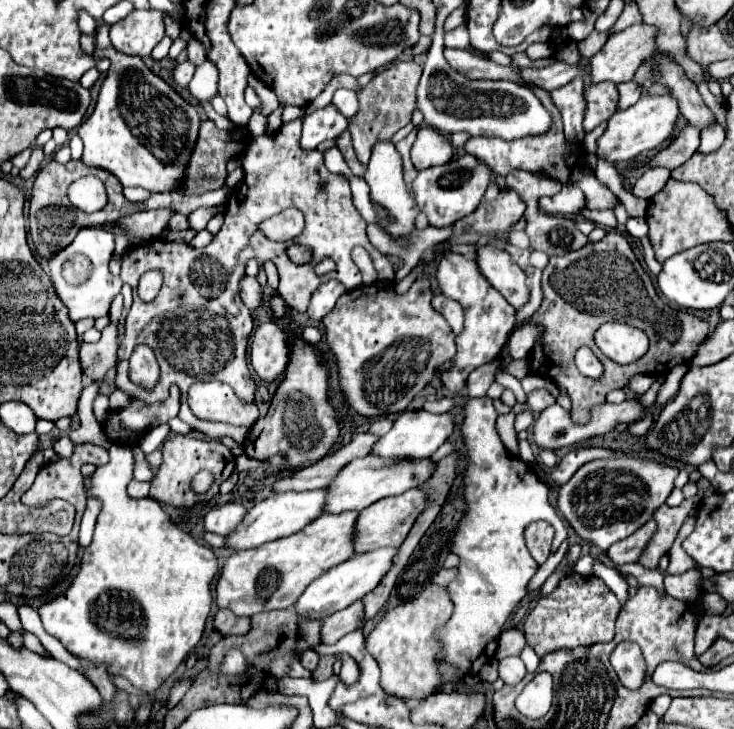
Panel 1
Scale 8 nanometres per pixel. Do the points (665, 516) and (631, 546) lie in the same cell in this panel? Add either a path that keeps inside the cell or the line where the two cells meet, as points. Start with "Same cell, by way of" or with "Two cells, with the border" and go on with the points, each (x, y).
Two cells, with the border (637, 563), (648, 541), (651, 540), (652, 535), (656, 534), (657, 523), (651, 520)

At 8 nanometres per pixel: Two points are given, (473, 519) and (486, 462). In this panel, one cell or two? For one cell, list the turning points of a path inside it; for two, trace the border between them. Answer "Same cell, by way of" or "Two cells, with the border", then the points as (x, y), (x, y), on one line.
Same cell, by way of (486, 492)

